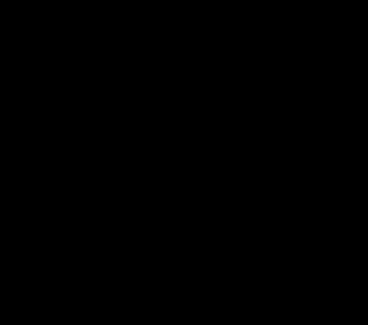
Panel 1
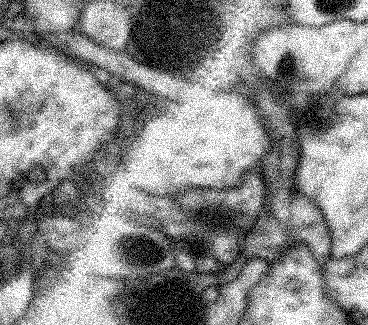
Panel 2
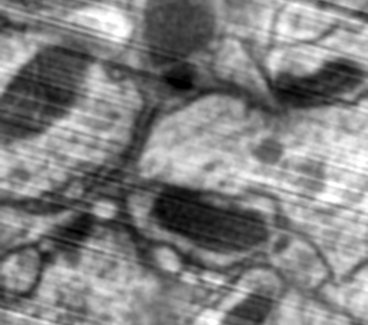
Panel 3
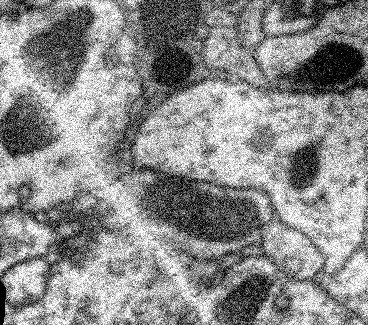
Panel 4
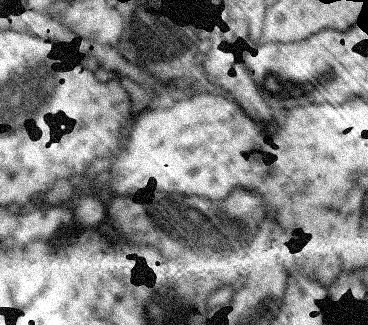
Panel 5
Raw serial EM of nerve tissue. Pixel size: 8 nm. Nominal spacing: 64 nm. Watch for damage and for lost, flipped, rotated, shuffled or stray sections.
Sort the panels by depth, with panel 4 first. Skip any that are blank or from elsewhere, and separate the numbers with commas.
4, 3, 5, 2

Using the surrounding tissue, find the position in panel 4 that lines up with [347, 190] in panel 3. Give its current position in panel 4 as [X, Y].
[340, 179]

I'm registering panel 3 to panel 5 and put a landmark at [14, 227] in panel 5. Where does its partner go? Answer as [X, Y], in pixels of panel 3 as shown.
[27, 225]

